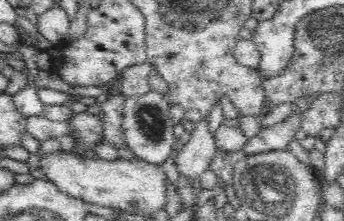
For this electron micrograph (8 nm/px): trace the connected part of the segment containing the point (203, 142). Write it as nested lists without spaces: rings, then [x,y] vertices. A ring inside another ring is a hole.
[[[205,116],[202,121],[195,124],[189,141],[175,157],[179,175],[191,181],[199,179],[204,171],[210,169],[210,162],[216,149],[215,136],[208,129],[207,116]]]

